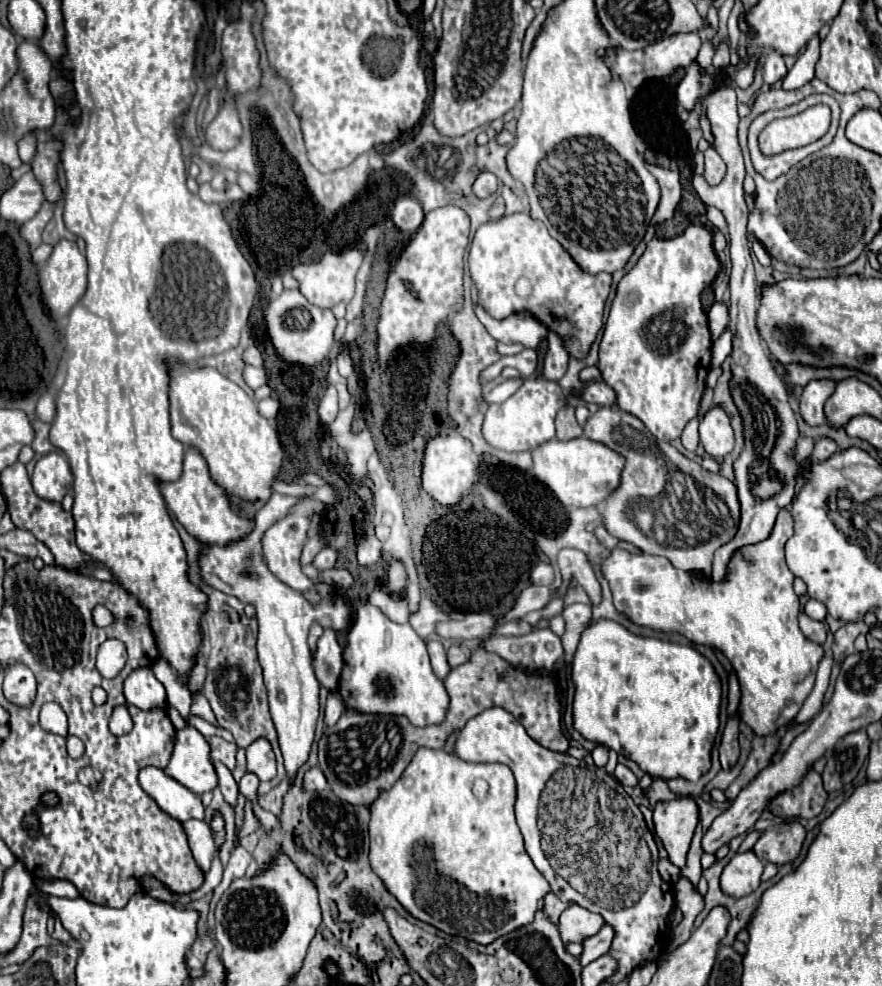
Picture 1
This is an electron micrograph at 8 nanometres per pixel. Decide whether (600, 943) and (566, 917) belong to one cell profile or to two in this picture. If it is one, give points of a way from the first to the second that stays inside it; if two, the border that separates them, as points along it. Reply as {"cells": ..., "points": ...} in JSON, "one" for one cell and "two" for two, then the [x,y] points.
{"cells":"two","points":[[582,944],[584,939],[589,939],[592,935],[596,935],[605,924]]}

